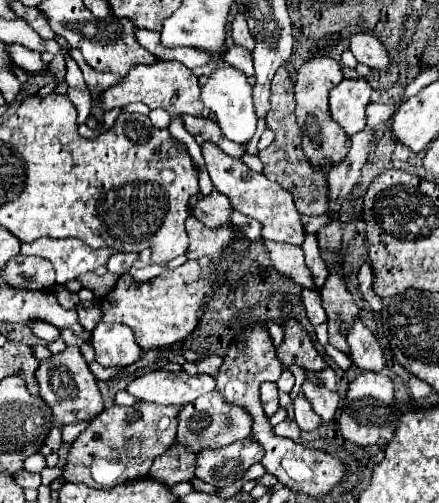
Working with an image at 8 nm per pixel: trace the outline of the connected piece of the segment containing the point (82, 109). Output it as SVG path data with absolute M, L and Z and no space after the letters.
M66 55L66 79L64 81L68 83L68 93L66 95L72 99L74 107L78 109L78 121L84 123L90 115L92 95L90 95L86 83L84 83L80 67L76 65L76 61L70 55Z

